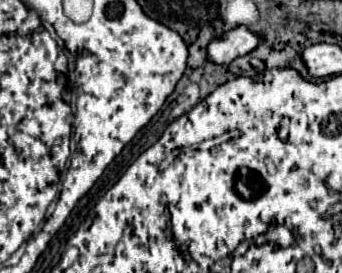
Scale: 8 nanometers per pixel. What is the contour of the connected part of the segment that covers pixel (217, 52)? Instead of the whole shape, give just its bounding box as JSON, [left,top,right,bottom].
[207,26,259,64]

